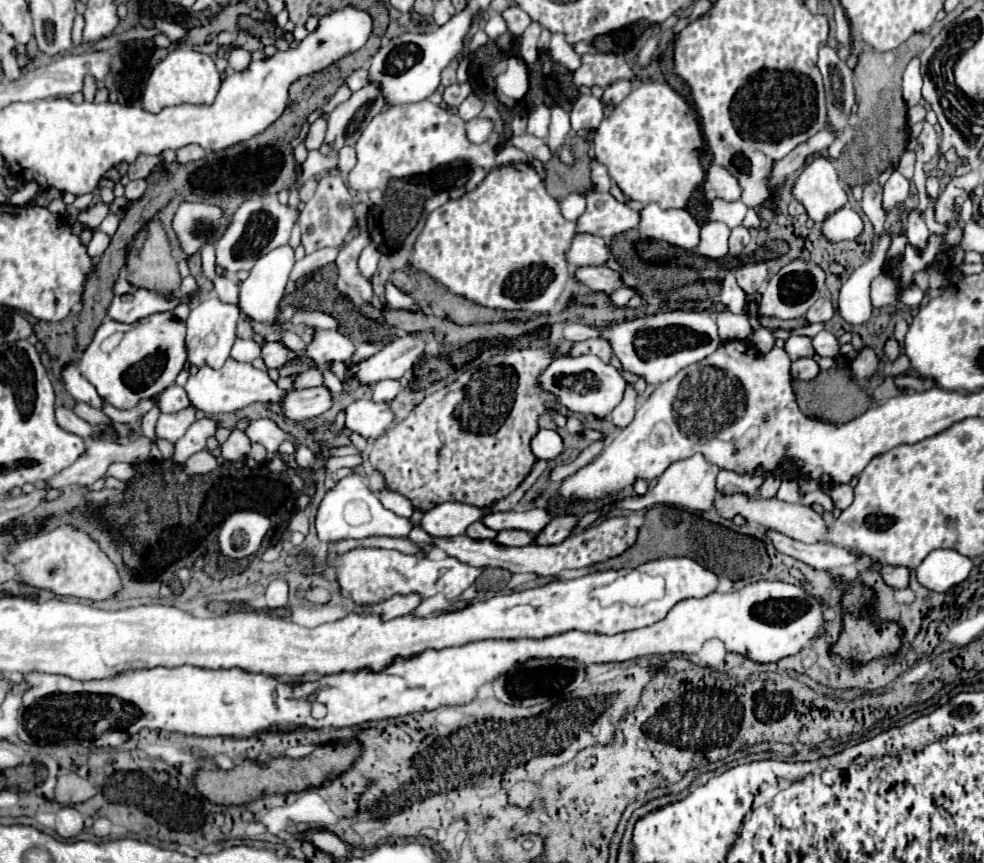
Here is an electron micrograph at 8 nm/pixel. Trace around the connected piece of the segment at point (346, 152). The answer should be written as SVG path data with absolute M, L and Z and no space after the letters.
M343 146L343 148L339 150L337 158L339 158L339 168L341 168L341 172L343 172L343 174L349 172L349 168L353 168L353 164L357 162L357 158L355 158L355 148L353 148L353 146Z

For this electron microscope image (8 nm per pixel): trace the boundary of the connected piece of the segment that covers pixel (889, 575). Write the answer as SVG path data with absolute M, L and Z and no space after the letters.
M883 566L883 568L881 568L881 576L883 576L883 580L885 580L889 586L893 586L895 590L907 588L907 584L909 584L909 570L907 570L907 568Z

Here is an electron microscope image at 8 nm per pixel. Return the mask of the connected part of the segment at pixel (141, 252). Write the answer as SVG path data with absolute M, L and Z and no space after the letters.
M153 218L139 234L137 240L133 240L133 248L129 248L127 256L127 280L135 288L145 288L145 290L155 290L165 294L167 298L173 298L173 292L181 284L181 276L177 270L177 260L171 254L167 234L157 218Z

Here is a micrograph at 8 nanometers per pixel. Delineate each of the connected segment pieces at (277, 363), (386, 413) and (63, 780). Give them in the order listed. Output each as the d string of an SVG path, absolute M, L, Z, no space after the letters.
M265 342L263 352L261 352L261 358L267 368L281 368L285 362L299 358L299 356L301 356L299 352L285 348L281 342Z
M357 400L345 410L345 414L345 426L363 438L379 438L395 422L395 414L387 402Z
M77 774L61 776L57 782L57 788L55 788L55 800L65 806L81 804L81 802L93 798L95 794L97 794L97 788L91 786L85 778L81 778Z

